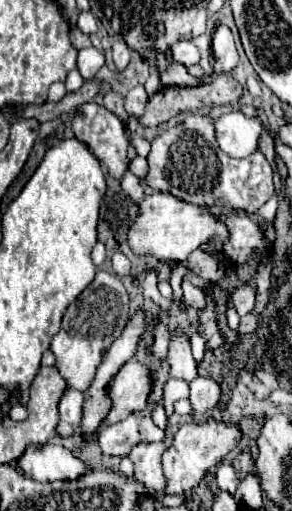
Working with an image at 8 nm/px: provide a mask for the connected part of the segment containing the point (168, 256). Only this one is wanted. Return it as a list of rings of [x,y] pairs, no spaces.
[[[155,191],[139,207],[139,219],[135,221],[135,229],[129,231],[129,245],[137,255],[155,255],[157,259],[179,263],[205,241],[225,241],[227,237],[227,225],[223,223],[223,219],[213,215],[209,207],[181,201],[171,193]]]

